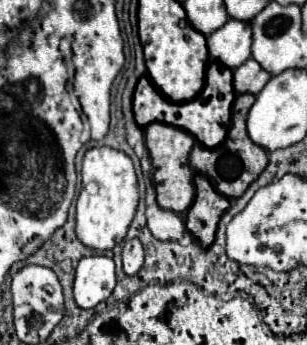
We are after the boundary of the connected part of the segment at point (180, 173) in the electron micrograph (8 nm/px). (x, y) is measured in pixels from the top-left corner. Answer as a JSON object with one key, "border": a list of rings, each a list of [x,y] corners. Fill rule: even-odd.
{"border":[[[153,122],[145,128],[145,144],[147,144],[149,156],[151,156],[151,164],[155,168],[153,184],[155,184],[155,192],[157,192],[157,204],[163,210],[183,214],[195,198],[193,170],[189,168],[189,152],[195,146],[195,138],[181,128]]]}

